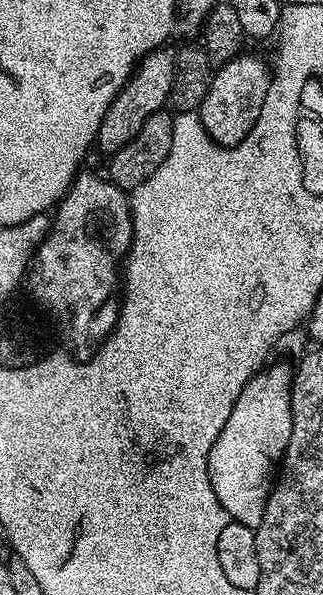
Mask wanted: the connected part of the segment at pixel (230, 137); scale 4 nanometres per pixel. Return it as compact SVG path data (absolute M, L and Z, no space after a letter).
M239 54L227 60L210 77L210 89L204 98L200 115L204 130L215 143L223 148L232 148L243 140L252 130L264 98L270 89L271 69L258 56Z

